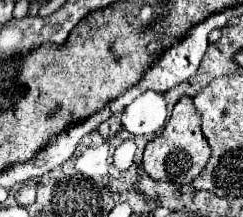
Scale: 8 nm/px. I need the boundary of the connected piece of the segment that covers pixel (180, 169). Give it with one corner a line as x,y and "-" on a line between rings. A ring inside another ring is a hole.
184,96
174,106
172,118
168,120
162,134
156,136
152,142
148,142
144,150
144,170
152,180
164,180
172,184
190,184
208,164
210,152
212,150
200,130
200,114
196,112
192,100

